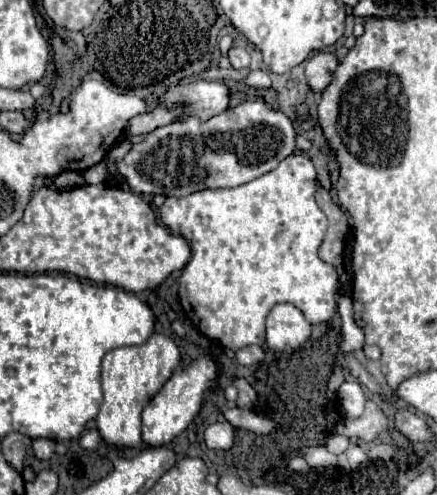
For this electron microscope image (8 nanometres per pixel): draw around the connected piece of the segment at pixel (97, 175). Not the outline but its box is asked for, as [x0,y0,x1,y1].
[84,162,106,184]

